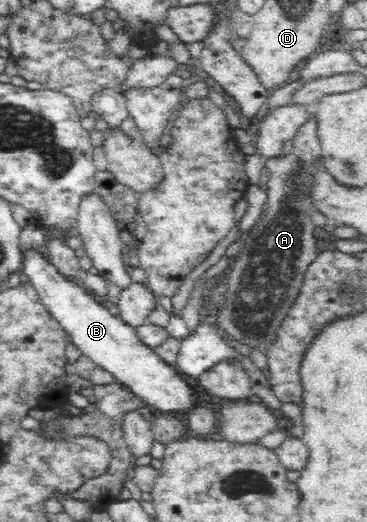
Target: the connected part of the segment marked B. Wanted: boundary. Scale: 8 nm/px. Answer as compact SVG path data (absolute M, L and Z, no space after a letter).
M40 249L22 253L22 257L24 265L21 270L28 276L29 285L38 291L40 302L65 330L68 341L81 351L81 355L89 357L96 365L112 373L121 386L156 410L175 415L185 414L192 405L198 403L193 389L177 370L156 355L153 348L142 344L136 329L123 323L109 305L98 303L73 278L62 276L46 260Z

